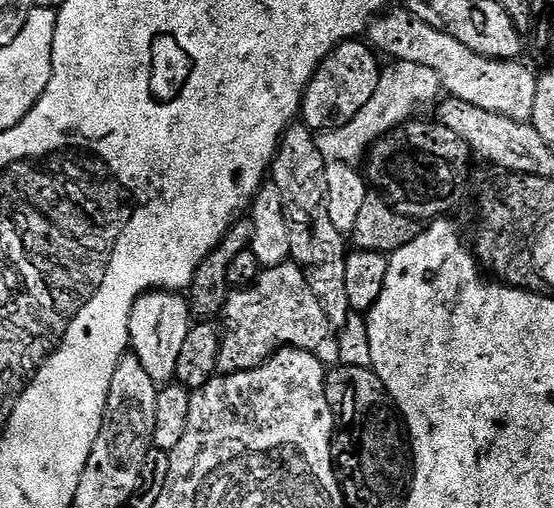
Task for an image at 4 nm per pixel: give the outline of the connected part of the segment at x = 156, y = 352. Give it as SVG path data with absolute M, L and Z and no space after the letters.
M151 291L134 300L132 315L128 319L129 348L138 356L140 367L144 367L148 379L152 379L155 385L165 387L175 380L176 362L180 359L180 350L184 348L184 339L188 339L191 324L190 302L181 292Z

